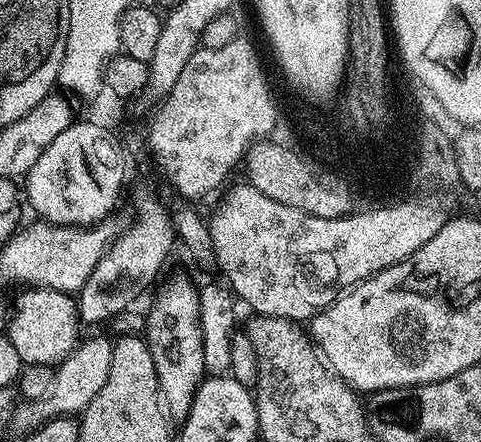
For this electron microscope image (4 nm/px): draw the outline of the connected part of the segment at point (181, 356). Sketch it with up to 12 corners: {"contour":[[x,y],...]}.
{"contour":[[157,287],[144,337],[171,419],[206,374],[199,287]]}

